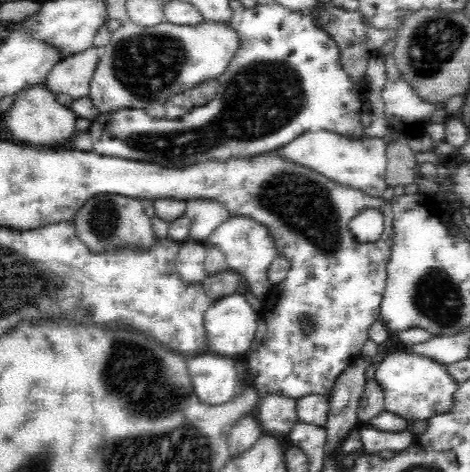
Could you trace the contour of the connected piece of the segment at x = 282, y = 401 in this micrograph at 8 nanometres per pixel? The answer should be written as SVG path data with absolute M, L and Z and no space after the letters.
M268 394L260 400L256 417L266 434L289 434L299 421L297 399L279 394Z

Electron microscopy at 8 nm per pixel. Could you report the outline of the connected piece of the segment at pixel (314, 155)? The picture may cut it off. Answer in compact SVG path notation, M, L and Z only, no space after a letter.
M308 132L292 140L282 152L290 156L296 164L306 164L316 172L322 172L330 180L341 185L350 185L352 188L365 192L368 196L382 197L382 193L389 186L385 181L387 167L386 146L383 138L352 138L335 134L334 132Z

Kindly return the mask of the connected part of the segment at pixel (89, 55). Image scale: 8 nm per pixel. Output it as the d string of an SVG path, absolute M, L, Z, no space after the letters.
M92 46L74 54L68 60L64 58L48 73L44 86L55 95L70 94L74 99L88 95L89 84L98 66L100 55L101 51Z

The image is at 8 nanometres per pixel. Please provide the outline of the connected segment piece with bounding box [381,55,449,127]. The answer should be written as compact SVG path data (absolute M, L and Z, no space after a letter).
M386 55L385 65L387 66L387 81L383 86L381 97L385 102L384 114L388 118L398 118L400 122L406 120L406 126L408 122L410 125L422 126L425 123L441 122L444 123L449 115L444 109L444 105L429 103L422 100L412 89L411 86L403 79L401 73L395 67L395 61L392 55Z

